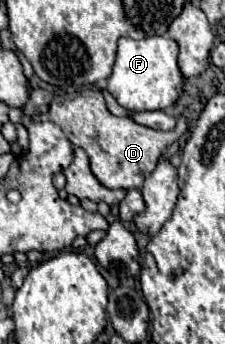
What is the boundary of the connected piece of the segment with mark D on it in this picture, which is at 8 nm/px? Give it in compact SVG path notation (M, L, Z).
M81 90L75 94L55 96L51 102L51 110L44 115L31 117L32 121L52 121L61 126L65 136L79 148L83 148L91 160L91 172L93 176L105 186L105 188L139 188L149 176L157 162L161 152L177 142L187 131L188 121L179 117L173 130L153 130L147 126L141 126L133 122L127 116L113 116L99 90Z

